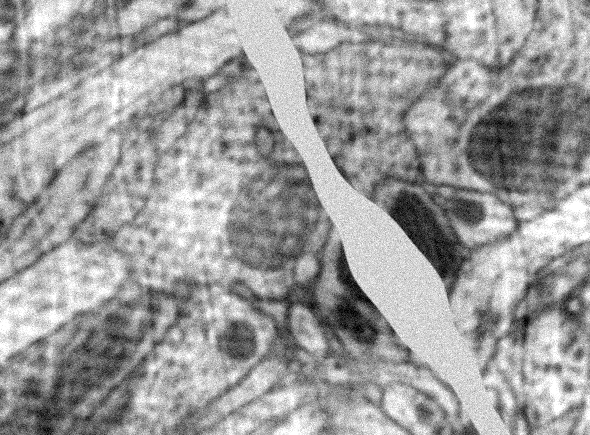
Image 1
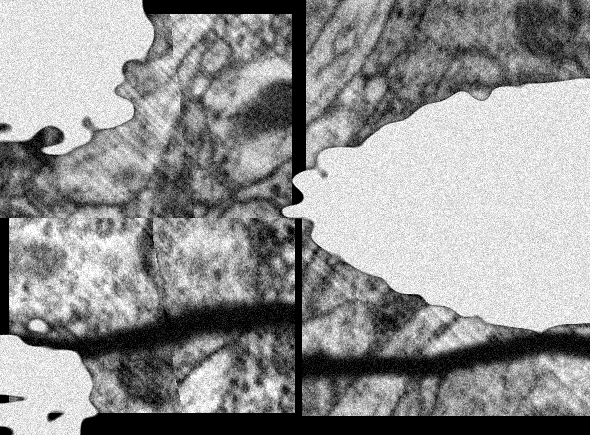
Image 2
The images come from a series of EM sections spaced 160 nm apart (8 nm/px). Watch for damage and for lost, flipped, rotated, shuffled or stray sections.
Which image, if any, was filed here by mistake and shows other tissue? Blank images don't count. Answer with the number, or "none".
none

